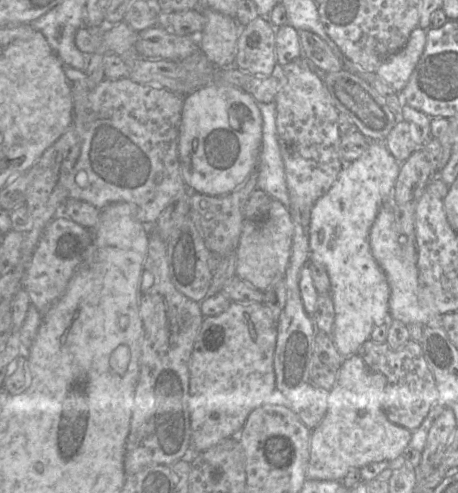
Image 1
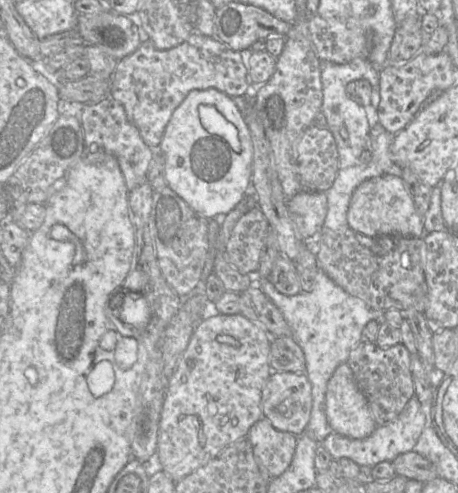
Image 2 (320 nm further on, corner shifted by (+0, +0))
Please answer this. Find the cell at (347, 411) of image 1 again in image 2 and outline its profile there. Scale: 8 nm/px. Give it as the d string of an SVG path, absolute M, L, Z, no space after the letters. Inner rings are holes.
M347 362L339 365L328 381L325 410L333 433L348 438L366 438L377 427L368 400Z

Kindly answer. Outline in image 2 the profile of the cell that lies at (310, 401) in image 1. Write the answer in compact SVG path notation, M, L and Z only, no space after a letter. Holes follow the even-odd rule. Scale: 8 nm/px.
M272 372L262 391L262 414L272 426L295 436L302 435L312 410L312 386L305 373Z

